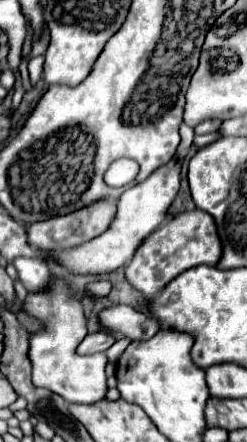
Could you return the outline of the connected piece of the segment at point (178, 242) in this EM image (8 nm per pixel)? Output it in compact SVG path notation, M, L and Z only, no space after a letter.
M191 210L175 216L169 224L171 226L159 226L153 234L149 234L125 268L129 284L135 286L139 292L143 292L149 300L153 300L181 272L195 268L199 264L215 266L217 258L221 258L221 240L211 214Z

